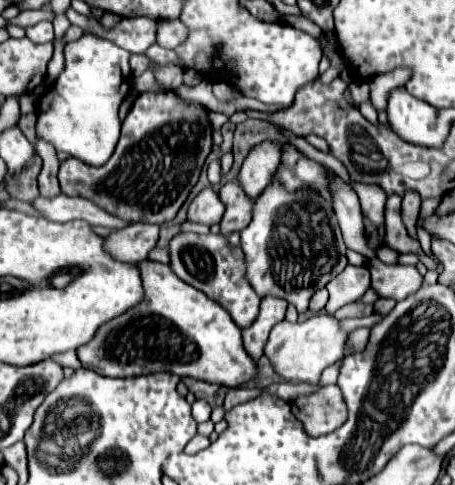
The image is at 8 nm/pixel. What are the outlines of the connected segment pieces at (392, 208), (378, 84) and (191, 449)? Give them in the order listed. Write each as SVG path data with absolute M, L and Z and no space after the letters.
M390 196L386 200L386 232L388 232L388 238L386 238L386 244L398 252L414 252L420 256L420 262L422 262L428 270L434 270L436 268L435 262L428 257L420 248L418 240L412 240L406 232L406 226L402 224L402 218L400 218L400 196Z
M400 66L400 68L394 68L394 70L386 72L386 74L374 76L374 78L370 80L370 86L372 86L370 98L372 98L374 106L376 106L376 110L384 108L384 106L386 106L386 94L388 94L392 88L396 88L396 86L406 84L406 82L410 80L410 76L412 76L412 70L406 68L406 66Z
M196 434L188 444L186 444L186 448L184 448L184 452L186 454L196 454L196 452L200 452L202 448L206 448L210 444L210 438L208 436L202 436L202 434Z

